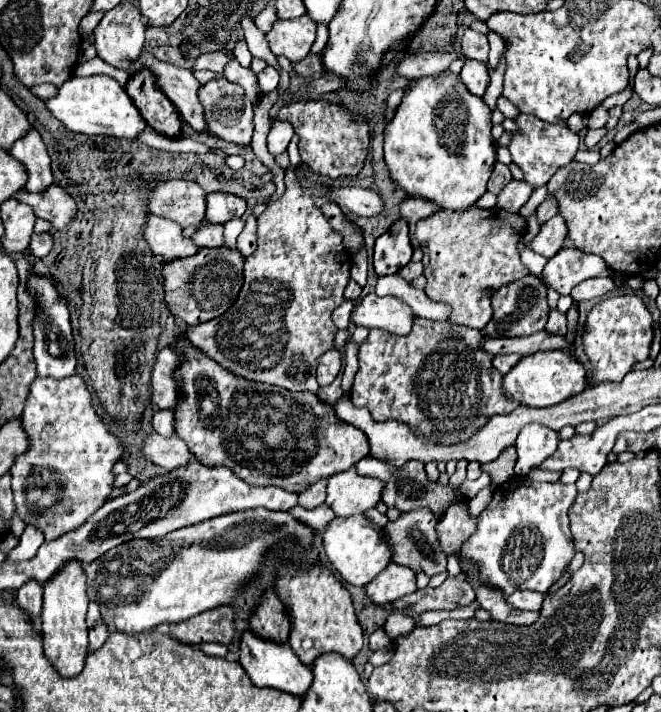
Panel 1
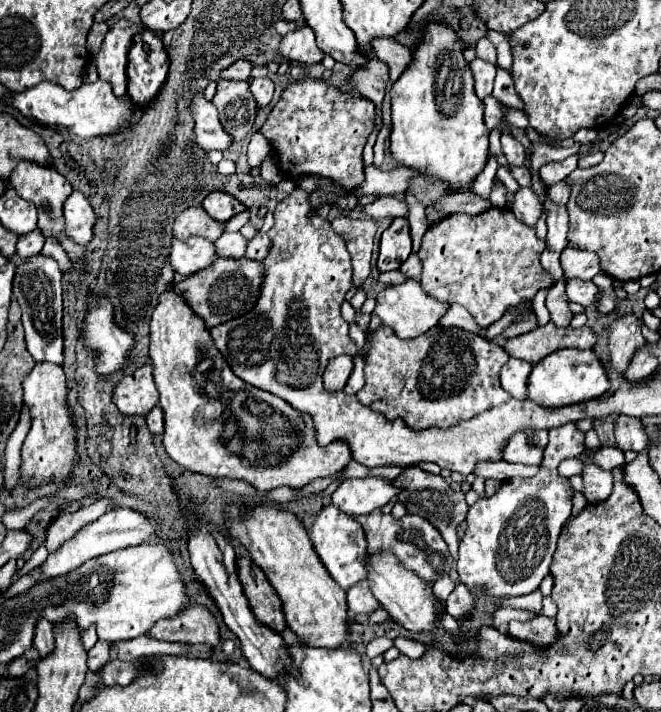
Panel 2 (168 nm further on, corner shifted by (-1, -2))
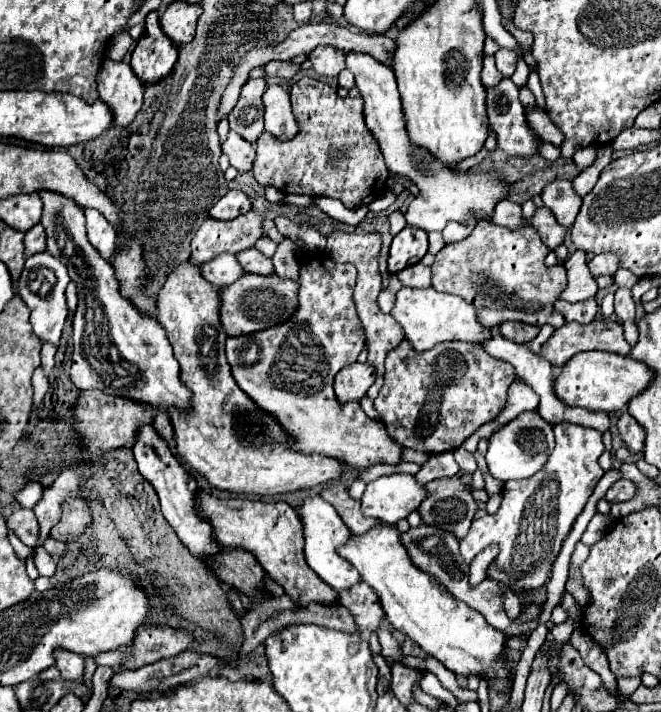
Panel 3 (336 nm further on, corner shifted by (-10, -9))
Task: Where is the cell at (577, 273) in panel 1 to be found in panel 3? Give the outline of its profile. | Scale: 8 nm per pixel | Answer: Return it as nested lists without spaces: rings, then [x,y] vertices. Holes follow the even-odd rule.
[[[598,254],[588,262],[588,268],[594,278],[604,276],[604,274],[614,274],[618,270],[618,258],[614,254]]]

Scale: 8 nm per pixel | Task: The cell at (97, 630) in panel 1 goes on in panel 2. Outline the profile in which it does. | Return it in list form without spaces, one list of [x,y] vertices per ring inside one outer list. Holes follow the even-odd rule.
[[[97,641],[95,647],[89,651],[89,659],[87,659],[89,671],[99,671],[107,661],[109,661],[109,643]]]

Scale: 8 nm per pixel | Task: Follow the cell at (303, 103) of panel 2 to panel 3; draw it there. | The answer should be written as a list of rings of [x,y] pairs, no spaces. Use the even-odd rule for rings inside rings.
[[[300,78],[292,90],[290,90],[290,100],[292,100],[292,112],[296,116],[296,124],[300,132],[292,140],[280,140],[268,132],[260,134],[256,140],[256,160],[252,174],[254,178],[266,186],[276,186],[284,194],[306,194],[306,196],[330,196],[338,198],[344,202],[346,208],[358,208],[358,206],[368,206],[372,200],[380,198],[386,192],[386,178],[388,178],[388,168],[384,164],[384,158],[380,154],[378,142],[374,134],[368,130],[364,122],[364,102],[362,98],[340,98],[338,92],[328,86],[326,82],[314,80],[314,78]]]

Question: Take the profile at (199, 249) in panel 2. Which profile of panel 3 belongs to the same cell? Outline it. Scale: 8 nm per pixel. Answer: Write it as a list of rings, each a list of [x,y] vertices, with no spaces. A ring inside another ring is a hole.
[[[218,254],[216,258],[212,258],[210,262],[200,264],[200,274],[214,284],[216,288],[226,286],[230,282],[234,282],[236,278],[240,278],[244,274],[242,266],[238,266],[236,256],[234,254]]]

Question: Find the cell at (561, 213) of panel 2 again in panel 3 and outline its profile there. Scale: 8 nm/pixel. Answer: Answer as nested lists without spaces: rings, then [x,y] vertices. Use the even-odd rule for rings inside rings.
[[[554,180],[544,186],[540,196],[542,196],[544,206],[548,206],[554,212],[556,220],[568,230],[574,224],[578,210],[580,210],[580,202],[582,202],[582,198],[578,198],[578,194],[574,194],[570,182]]]

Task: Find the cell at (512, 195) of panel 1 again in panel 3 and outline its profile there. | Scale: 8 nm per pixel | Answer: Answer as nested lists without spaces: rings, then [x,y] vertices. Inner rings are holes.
[[[546,206],[536,208],[534,216],[530,218],[530,224],[536,228],[536,232],[540,234],[542,242],[544,242],[548,248],[554,250],[558,244],[564,242],[566,230],[562,230],[562,226],[556,222],[554,214],[552,214]]]

